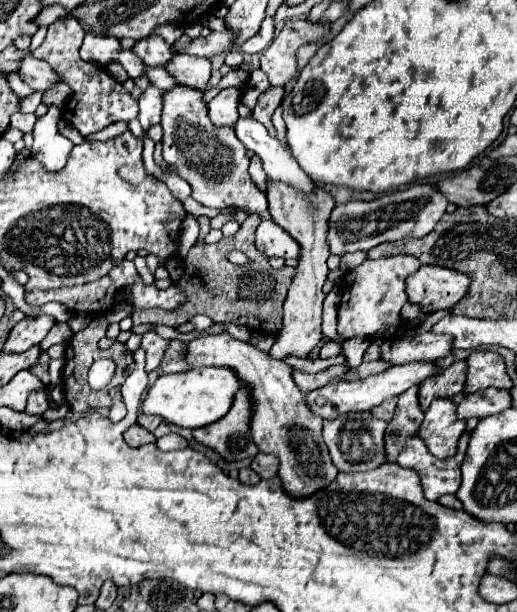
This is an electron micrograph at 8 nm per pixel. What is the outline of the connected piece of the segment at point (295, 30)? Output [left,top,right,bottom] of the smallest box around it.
[261,19,329,87]

